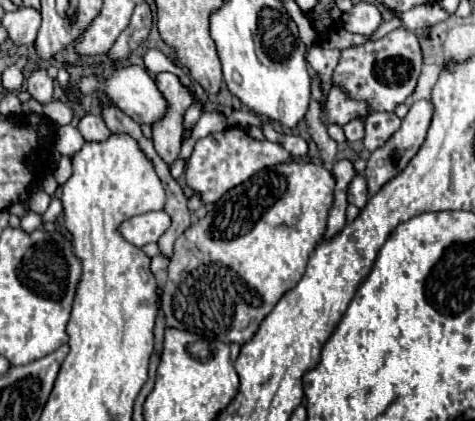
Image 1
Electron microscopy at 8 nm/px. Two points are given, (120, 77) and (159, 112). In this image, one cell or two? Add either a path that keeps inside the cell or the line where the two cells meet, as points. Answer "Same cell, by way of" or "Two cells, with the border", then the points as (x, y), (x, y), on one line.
Same cell, by way of (135, 97), (151, 104)

